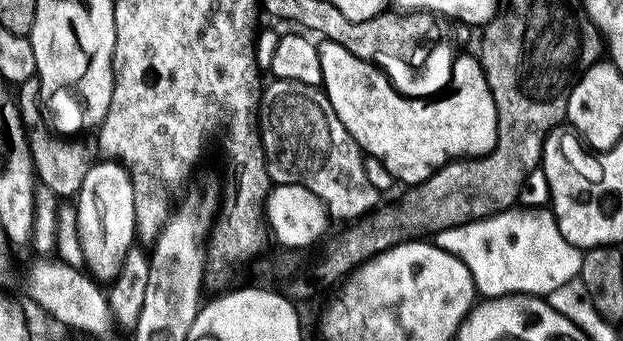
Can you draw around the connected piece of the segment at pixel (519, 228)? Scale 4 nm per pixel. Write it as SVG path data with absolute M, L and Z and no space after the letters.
M515 206L509 208L507 212L498 212L495 216L488 216L484 220L471 220L469 224L457 224L454 228L445 228L442 232L435 232L432 236L432 243L440 246L440 250L444 250L452 255L466 268L471 280L474 283L475 293L482 298L493 298L496 296L536 296L546 298L550 292L556 290L557 287L564 285L569 280L577 277L582 270L582 262L580 259L579 249L574 248L564 238L564 234L560 234L560 226L556 222L553 211L547 210L545 207L529 208L523 206Z

